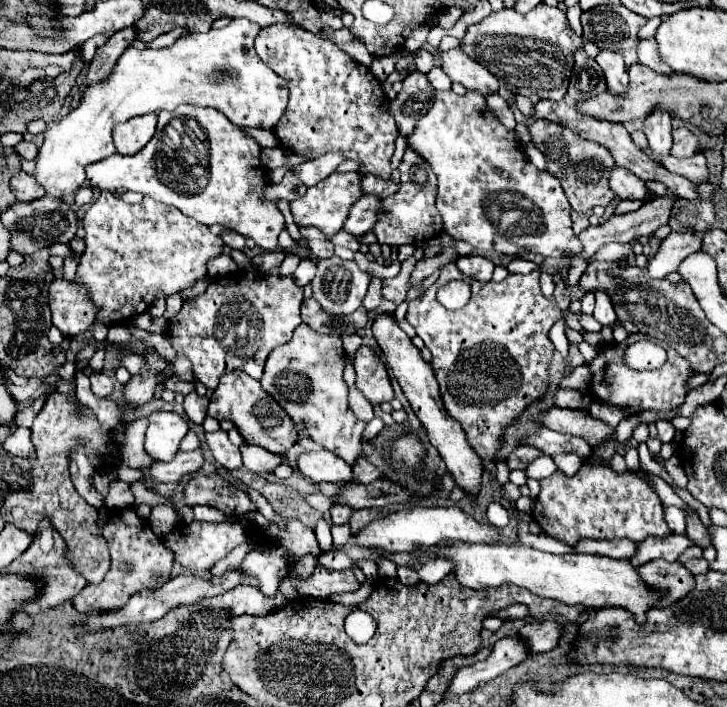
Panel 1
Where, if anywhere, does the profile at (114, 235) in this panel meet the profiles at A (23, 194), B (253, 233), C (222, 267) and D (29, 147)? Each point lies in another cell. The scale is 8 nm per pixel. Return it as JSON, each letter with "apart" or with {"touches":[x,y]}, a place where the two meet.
{"A":"apart","B":{"touches":[177,208]},"C":{"touches":[207,262]},"D":"apart"}

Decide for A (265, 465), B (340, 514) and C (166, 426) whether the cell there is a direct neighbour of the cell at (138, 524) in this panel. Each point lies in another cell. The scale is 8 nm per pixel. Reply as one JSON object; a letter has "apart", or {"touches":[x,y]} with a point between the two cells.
{"A":"apart","B":"apart","C":"apart"}

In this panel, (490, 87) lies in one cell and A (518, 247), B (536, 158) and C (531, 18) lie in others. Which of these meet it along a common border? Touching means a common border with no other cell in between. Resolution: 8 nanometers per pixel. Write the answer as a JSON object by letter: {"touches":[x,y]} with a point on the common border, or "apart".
{"A":{"touches":[477,92]},"B":"apart","C":{"touches":[480,63]}}

